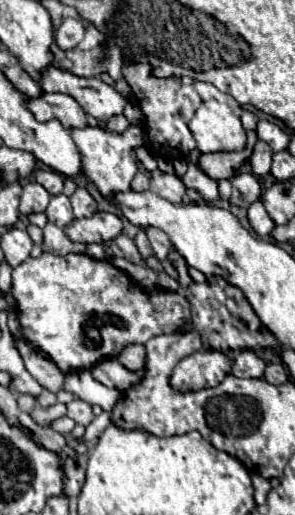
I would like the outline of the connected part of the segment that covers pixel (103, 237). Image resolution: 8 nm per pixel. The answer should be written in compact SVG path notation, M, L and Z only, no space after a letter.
M98 211L90 219L76 219L72 225L64 227L64 233L70 241L78 243L108 243L110 239L122 233L122 221L112 215Z

